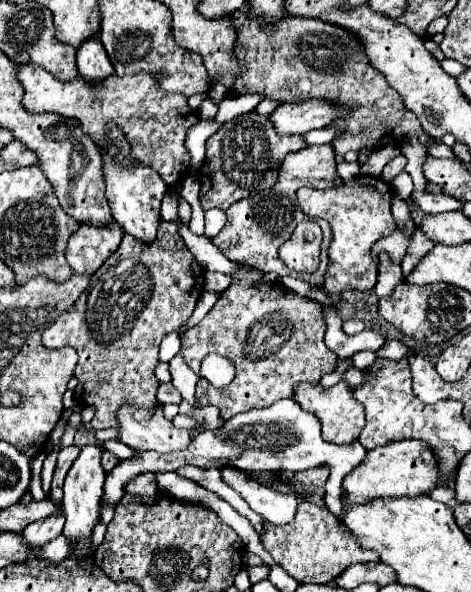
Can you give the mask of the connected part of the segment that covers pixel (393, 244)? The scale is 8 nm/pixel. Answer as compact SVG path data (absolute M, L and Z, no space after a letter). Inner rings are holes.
M397 228L391 236L379 240L373 246L373 258L375 258L375 262L377 262L377 252L379 250L391 254L391 258L395 258L395 262L401 262L403 260L403 254L407 250L407 242L409 242L409 236L405 234L405 230L403 228Z

